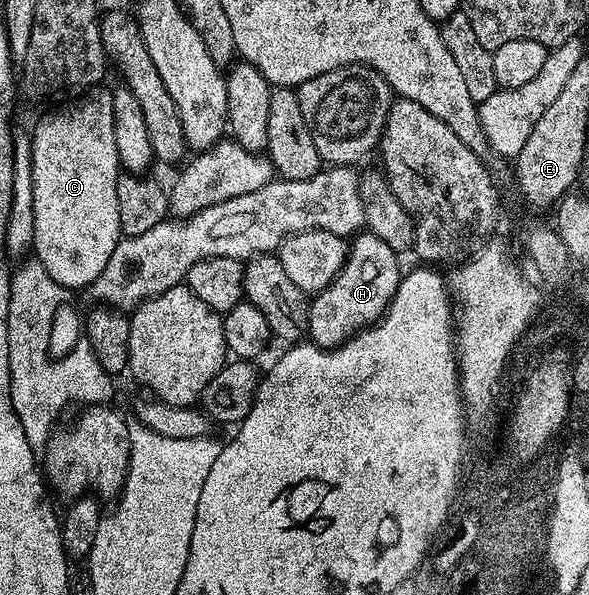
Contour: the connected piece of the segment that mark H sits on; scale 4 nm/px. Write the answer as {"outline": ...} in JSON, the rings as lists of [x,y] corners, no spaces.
{"outline":[[[369,231],[359,232],[349,242],[346,262],[336,279],[332,279],[332,283],[328,283],[328,287],[324,287],[319,293],[313,294],[309,302],[306,314],[309,340],[320,349],[337,349],[339,345],[345,345],[347,339],[355,337],[360,330],[367,329],[369,325],[380,320],[386,308],[390,306],[390,301],[396,295],[398,285],[404,276],[404,269],[398,266],[398,257],[396,250],[388,247],[384,239],[376,239],[376,235]]]}

